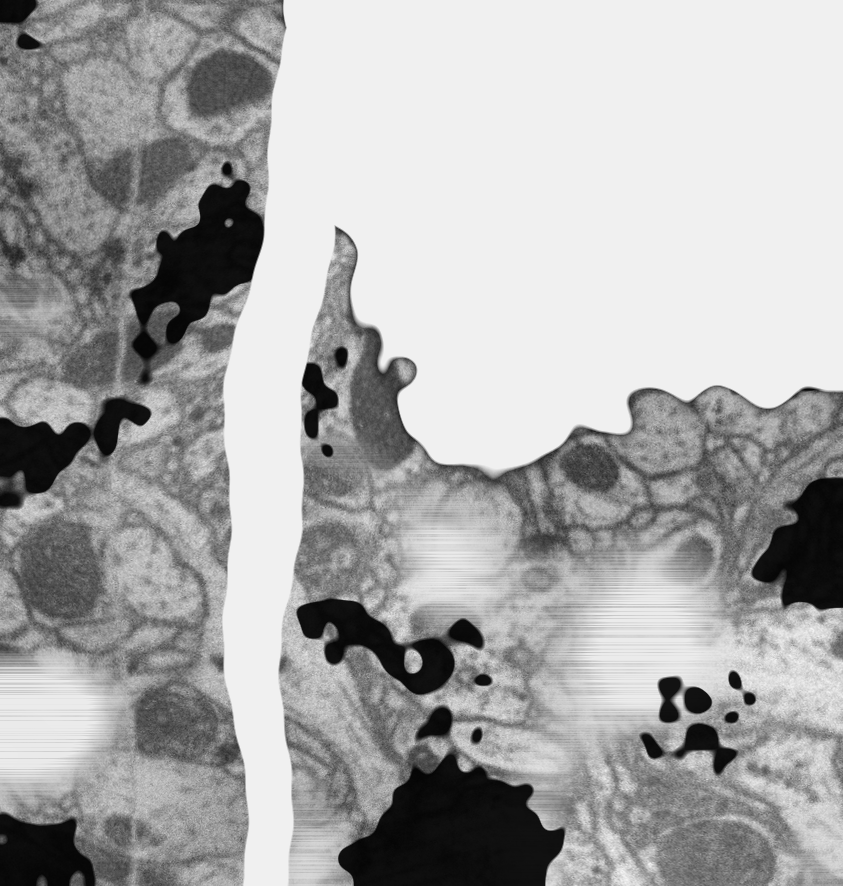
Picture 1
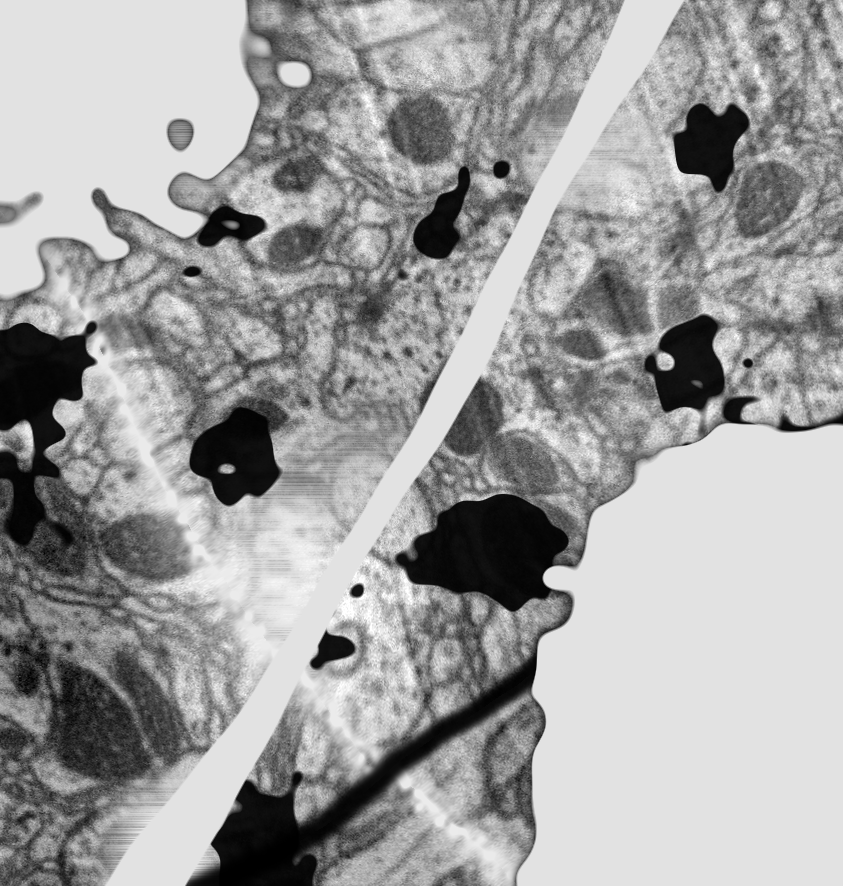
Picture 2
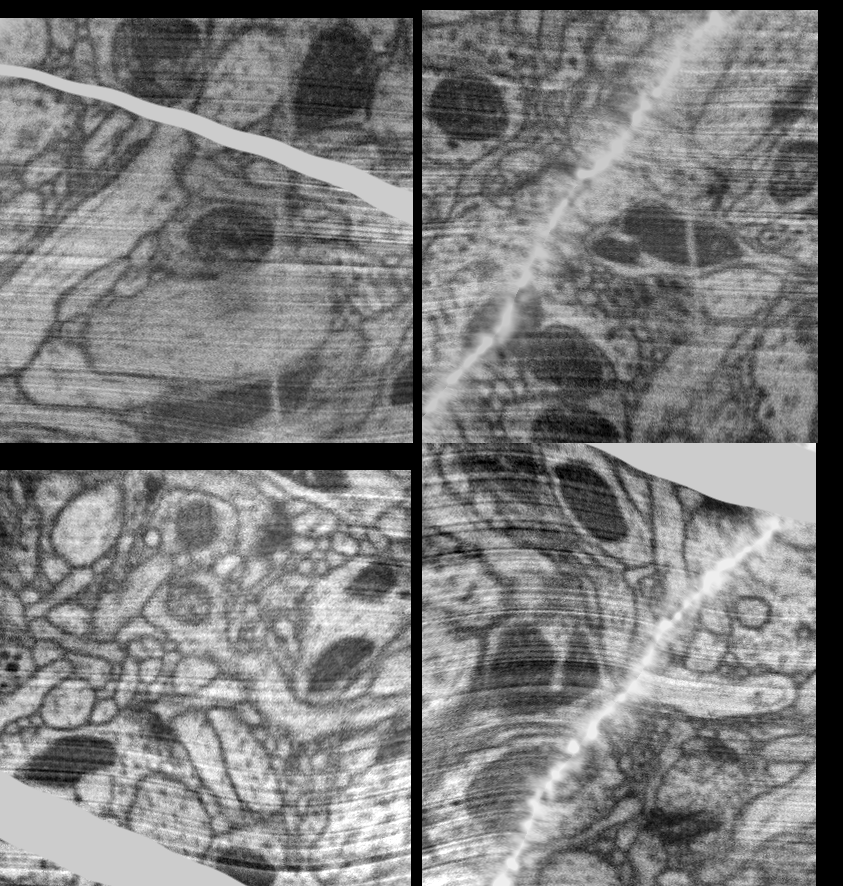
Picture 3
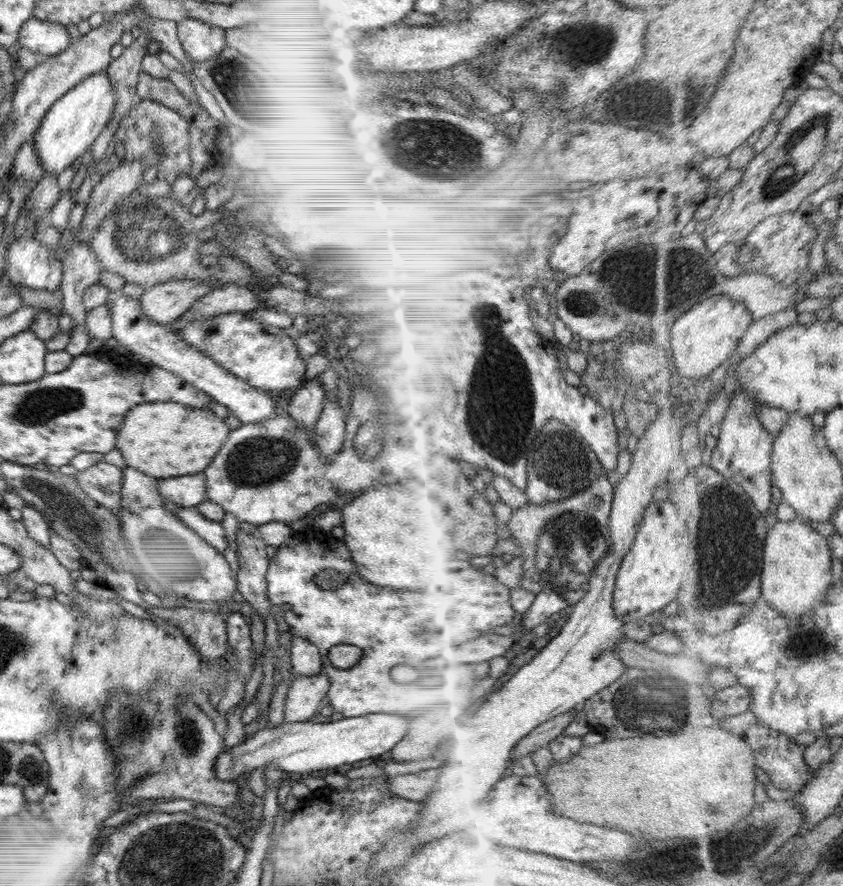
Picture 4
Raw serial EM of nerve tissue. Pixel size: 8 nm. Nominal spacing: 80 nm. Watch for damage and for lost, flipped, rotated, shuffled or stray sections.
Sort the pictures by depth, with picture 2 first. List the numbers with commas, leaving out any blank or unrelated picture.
2, 3, 4, 1

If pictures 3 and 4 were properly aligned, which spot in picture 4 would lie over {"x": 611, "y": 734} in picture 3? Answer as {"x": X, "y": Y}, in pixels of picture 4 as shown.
{"x": 229, "y": 817}

